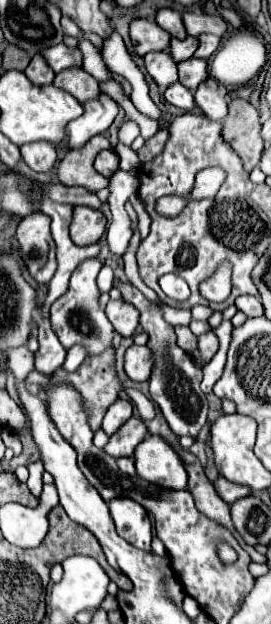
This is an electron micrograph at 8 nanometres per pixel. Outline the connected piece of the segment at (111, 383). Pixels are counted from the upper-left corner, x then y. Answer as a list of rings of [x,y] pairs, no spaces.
[[[109,347],[101,355],[87,357],[85,363],[73,373],[69,373],[65,369],[57,369],[57,373],[51,375],[51,385],[59,385],[59,383],[69,383],[79,391],[83,409],[89,417],[89,427],[91,427],[91,431],[97,431],[101,427],[101,419],[103,419],[105,411],[109,409],[109,405],[113,405],[119,399],[119,391],[121,391],[121,379],[115,369],[115,349]]]

